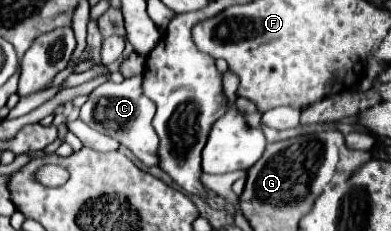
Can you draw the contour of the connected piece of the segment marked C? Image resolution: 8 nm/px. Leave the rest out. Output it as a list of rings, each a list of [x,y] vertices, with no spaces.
[[[142,74],[126,78],[124,82],[116,84],[112,80],[100,84],[88,94],[86,104],[80,108],[80,120],[90,122],[92,128],[98,132],[104,132],[112,138],[116,138],[120,144],[130,148],[138,160],[142,160],[148,166],[158,164],[156,148],[158,148],[158,136],[152,128],[152,118],[156,112],[156,104],[142,94]]]

